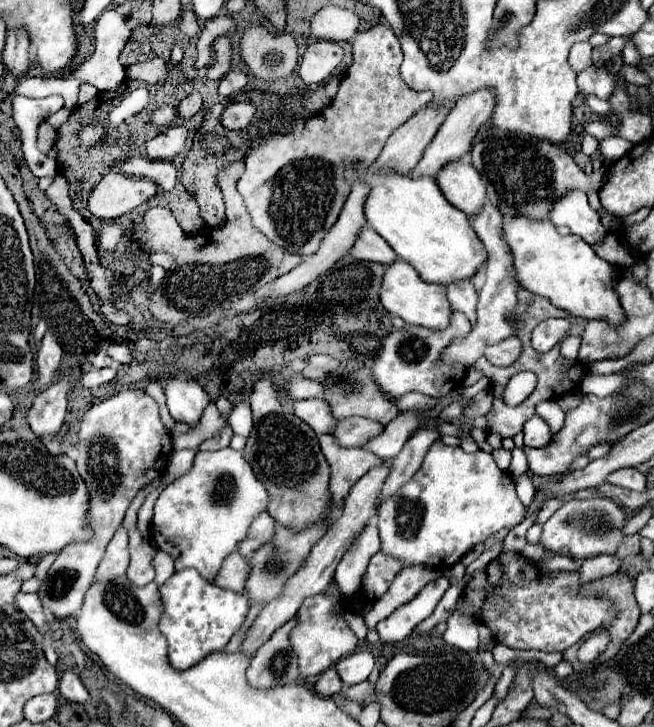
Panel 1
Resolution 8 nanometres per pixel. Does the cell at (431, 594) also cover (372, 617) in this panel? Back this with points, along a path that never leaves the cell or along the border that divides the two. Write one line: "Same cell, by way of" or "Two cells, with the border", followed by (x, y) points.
Two cells, with the border (376, 629), (377, 624), (381, 620), (388, 618), (399, 606), (413, 600), (429, 582), (433, 582), (443, 575)

